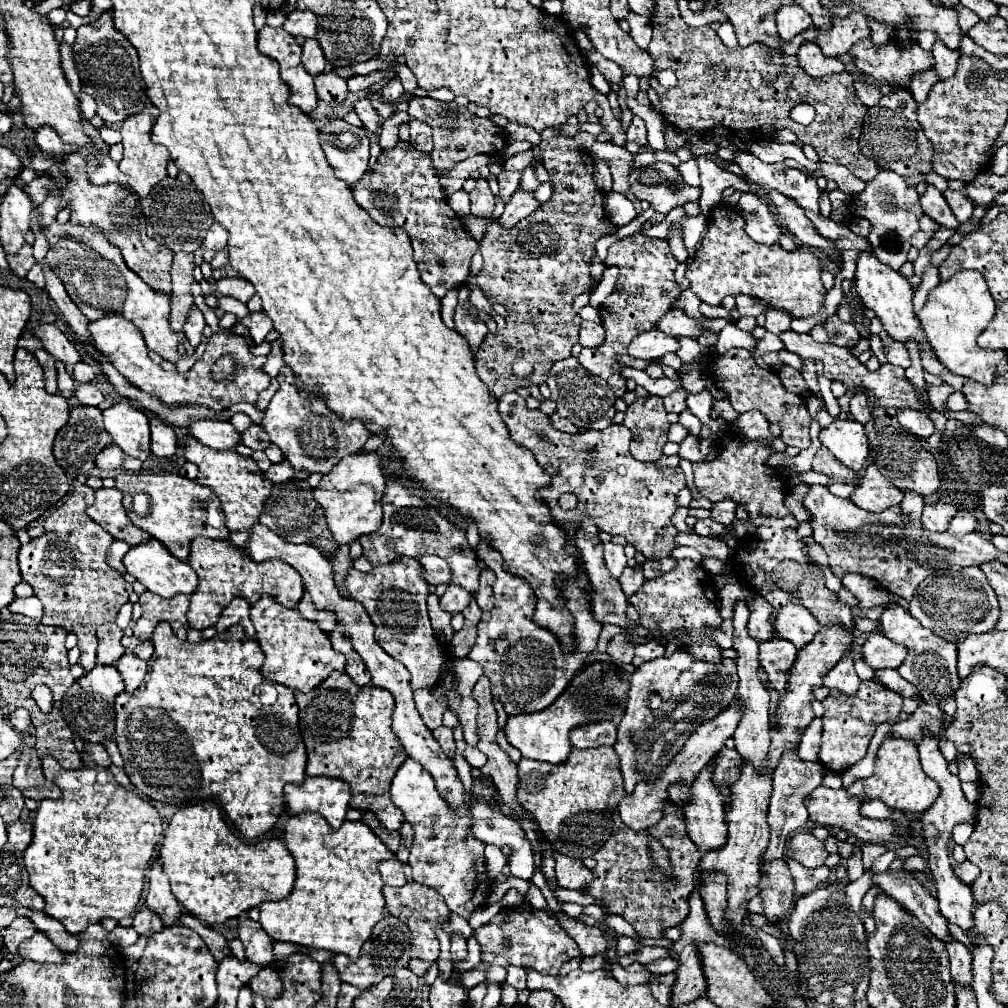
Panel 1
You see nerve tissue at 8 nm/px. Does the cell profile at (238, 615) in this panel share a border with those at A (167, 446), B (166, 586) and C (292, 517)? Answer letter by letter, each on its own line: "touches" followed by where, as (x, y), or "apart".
A: apart
B: apart
C: apart

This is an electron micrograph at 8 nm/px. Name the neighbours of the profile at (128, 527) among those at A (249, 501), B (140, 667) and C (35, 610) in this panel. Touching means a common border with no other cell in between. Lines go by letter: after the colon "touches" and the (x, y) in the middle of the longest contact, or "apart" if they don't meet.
A: apart
B: apart
C: apart

